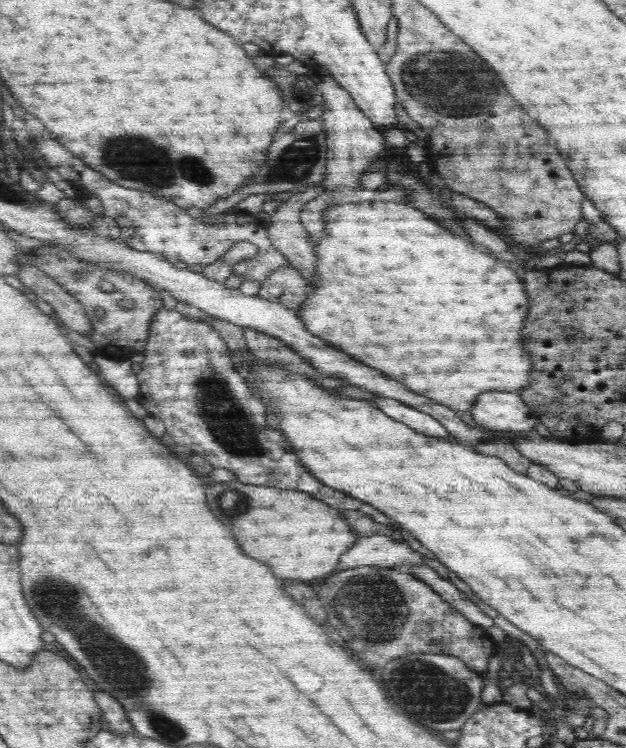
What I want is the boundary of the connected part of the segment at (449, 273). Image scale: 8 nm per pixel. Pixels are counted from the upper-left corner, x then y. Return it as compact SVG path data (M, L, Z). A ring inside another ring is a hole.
M365 201L362 204L338 204L329 205L328 209L322 213L322 217L326 216L326 228L328 228L328 236L318 244L316 254L318 254L318 274L320 274L320 282L314 288L314 292L308 296L308 302L302 306L300 319L304 320L304 326L310 330L312 334L324 338L326 342L330 342L332 346L346 350L346 354L354 356L356 360L360 360L366 366L372 366L380 372L384 372L386 376L390 376L392 380L398 380L400 384L404 384L408 390L424 394L452 410L458 410L459 414L468 412L468 408L472 408L472 404L476 402L476 396L480 396L480 392L490 392L490 390L500 390L500 392L519 392L522 388L528 388L528 378L532 374L532 359L528 360L528 352L524 352L524 348L520 348L520 336L522 336L522 326L530 308L528 294L524 288L524 282L516 275L516 272L505 266L500 259L488 251L482 251L480 247L476 247L470 239L466 240L462 236L449 231L448 228L440 226L436 219L428 218L424 212L420 212L406 203L400 204L392 201ZM372 280L386 280L380 282L380 290L372 288ZM394 280L394 294L388 292L388 288L382 290L382 286L392 284ZM372 294L380 296L378 304L372 304ZM354 326L376 326L376 336L388 336L388 344L390 346L382 346L382 344L370 344L366 340L362 340L360 336L354 336L350 332L350 328Z

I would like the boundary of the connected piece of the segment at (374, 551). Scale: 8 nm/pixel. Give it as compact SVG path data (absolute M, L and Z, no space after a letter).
M376 534L372 538L358 536L358 542L340 558L340 566L342 570L358 566L378 566L408 572L406 567L414 569L426 564L422 556L404 541Z

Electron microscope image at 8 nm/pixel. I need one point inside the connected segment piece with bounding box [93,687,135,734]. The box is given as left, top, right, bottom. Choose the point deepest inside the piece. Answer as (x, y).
(114, 717)

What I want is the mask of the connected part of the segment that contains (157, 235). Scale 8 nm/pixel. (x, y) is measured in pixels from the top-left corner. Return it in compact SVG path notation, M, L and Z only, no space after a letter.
M46 132L42 135L33 136L32 140L49 168L56 170L74 188L82 187L82 190L86 190L88 194L97 195L104 207L104 216L113 219L124 217L132 220L135 232L131 237L124 238L124 241L134 250L161 254L163 259L168 262L210 265L218 262L236 242L244 240L255 244L257 253L252 258L237 262L232 267L232 274L240 276L244 282L256 280L260 285L272 272L276 272L282 266L289 264L286 257L272 244L268 236L268 230L258 226L258 224L236 224L234 216L222 218L220 224L204 223L202 218L194 219L189 216L188 210L184 210L174 202L170 202L169 198L160 200L160 198L154 198L152 194L122 188L122 186L102 178L98 172L90 170L80 158L76 158L72 152L68 152L62 144L52 140L50 134L46 134Z

